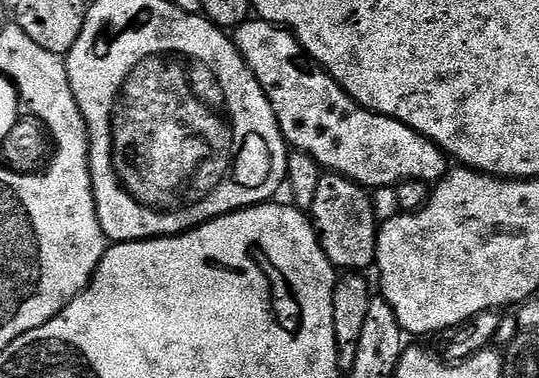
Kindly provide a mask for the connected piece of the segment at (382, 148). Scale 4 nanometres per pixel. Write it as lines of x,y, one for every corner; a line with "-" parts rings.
250,17
235,28
237,52
245,59
271,101
271,109
292,150
310,155
326,172
342,175
366,189
396,187
412,179
436,184
447,174
447,156
436,143
403,121
361,107
324,67
305,54
293,32

